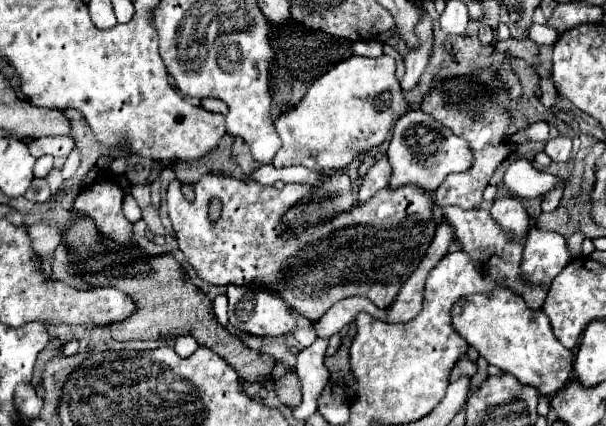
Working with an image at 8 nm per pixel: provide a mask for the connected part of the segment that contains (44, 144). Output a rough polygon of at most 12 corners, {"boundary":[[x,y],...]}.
{"boundary":[[74,136],[38,138],[28,142],[30,154],[66,158]]}

